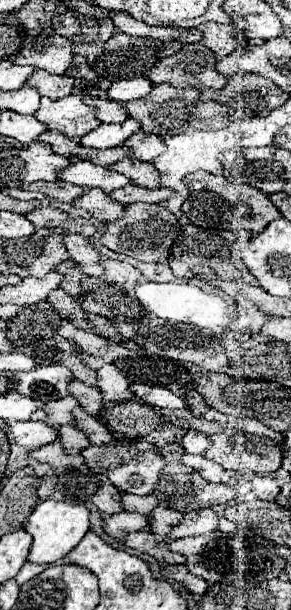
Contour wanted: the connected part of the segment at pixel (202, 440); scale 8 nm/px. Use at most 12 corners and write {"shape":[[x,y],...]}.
{"shape":[[188,430],[182,438],[186,454],[204,454],[210,436]]}

